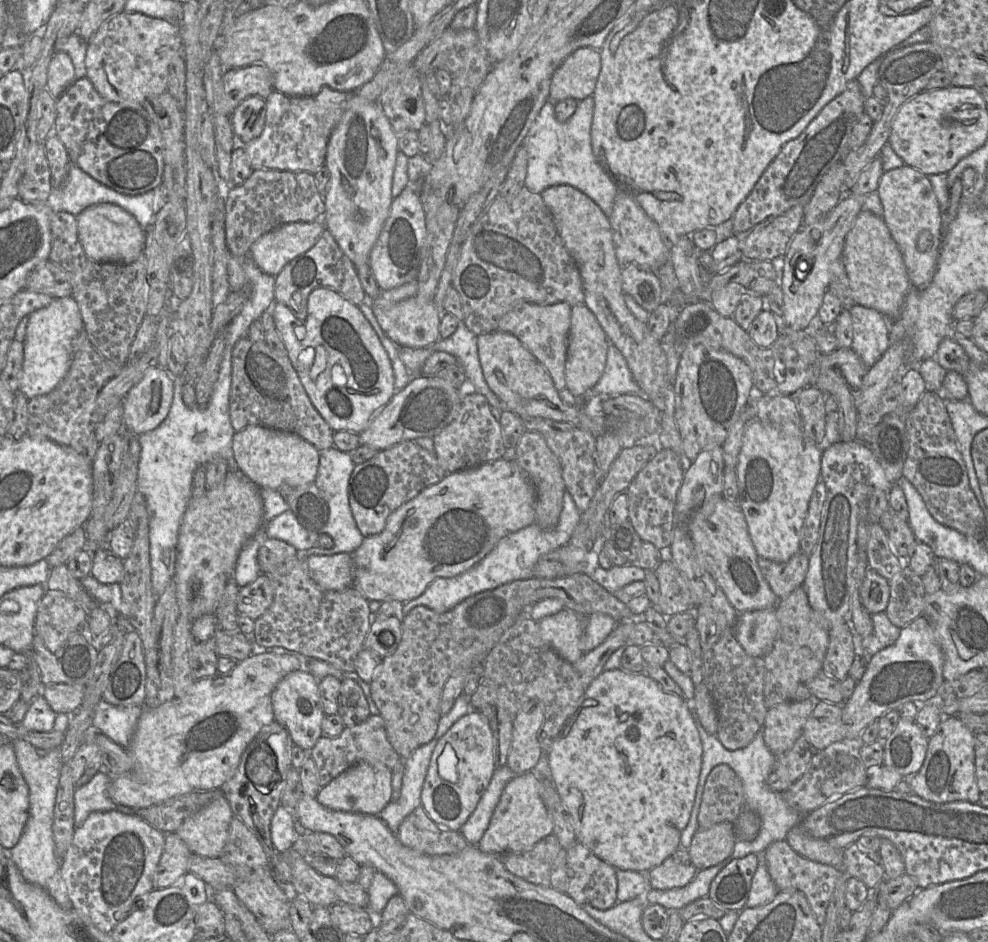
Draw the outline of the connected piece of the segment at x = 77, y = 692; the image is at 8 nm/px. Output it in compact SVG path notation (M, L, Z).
M64 683L48 684L42 686L41 695L55 713L72 714L82 704L85 686Z

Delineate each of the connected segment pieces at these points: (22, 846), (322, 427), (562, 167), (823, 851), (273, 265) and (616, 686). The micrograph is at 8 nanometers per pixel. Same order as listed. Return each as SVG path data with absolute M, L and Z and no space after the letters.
M17 739L13 742L17 763L28 785L29 809L28 820L18 843L8 852L9 859L17 866L22 877L29 883L43 888L54 901L65 910L73 910L67 888L60 873L60 862L55 849L52 825L54 805L63 764L59 748L50 749L45 756L40 756L30 743Z
M245 336L234 347L229 413L232 427L236 432L245 429L247 426L256 425L296 434L319 451L334 446L334 431L313 406L289 357L278 356L269 348L265 340L253 342Z
M593 96L580 100L574 114L565 122L556 119L555 103L548 100L543 105L523 141L527 150L527 174L524 185L529 191L539 194L553 185L571 185L591 198L609 217L618 188L598 163L592 150Z
M800 825L789 830L785 841L797 854L806 859L842 869L843 850L811 836Z
M321 220L280 225L259 237L249 256L264 273L275 277L287 263L312 248L324 230Z
M622 669L604 670L585 690L577 709L563 725L547 756L552 780L571 818L577 842L583 844L602 861L616 870L646 874L679 848L681 833L690 820L702 765L702 743L691 715L691 705L685 699L665 692L655 680L644 672L627 672Z

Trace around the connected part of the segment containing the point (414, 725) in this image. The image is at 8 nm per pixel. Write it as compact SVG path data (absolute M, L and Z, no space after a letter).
M583 572L555 579L532 577L515 580L470 596L453 609L443 613L437 613L423 605L414 607L401 620L402 638L396 651L382 659L381 665L375 670L373 680L369 683L372 699L385 722L388 740L402 760L435 737L442 716L440 712L442 691L452 674L460 668L469 668L477 656L486 657L505 630L519 618L531 618L529 607L546 598L561 599L566 608L582 615L607 614L616 622L643 617L643 615L633 616L626 603L608 592L589 574Z

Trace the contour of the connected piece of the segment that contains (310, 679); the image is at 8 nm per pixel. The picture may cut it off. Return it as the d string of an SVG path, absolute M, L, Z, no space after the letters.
M307 669L293 671L278 682L271 694L271 702L275 721L287 730L294 745L309 753L323 735L325 713L319 694L319 680Z

